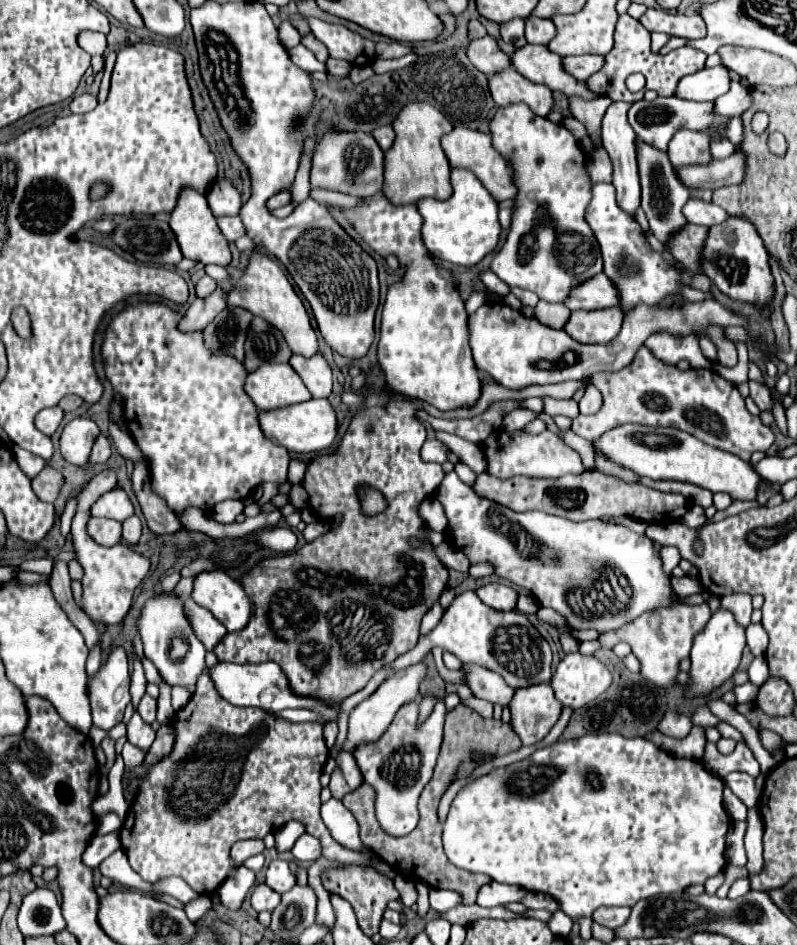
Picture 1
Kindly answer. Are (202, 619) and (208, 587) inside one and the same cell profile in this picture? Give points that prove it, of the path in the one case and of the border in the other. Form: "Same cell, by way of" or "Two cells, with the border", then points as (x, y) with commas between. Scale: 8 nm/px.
Two cells, with the border (190, 598), (193, 598), (197, 605), (208, 609), (213, 614), (213, 617), (227, 628), (228, 632)

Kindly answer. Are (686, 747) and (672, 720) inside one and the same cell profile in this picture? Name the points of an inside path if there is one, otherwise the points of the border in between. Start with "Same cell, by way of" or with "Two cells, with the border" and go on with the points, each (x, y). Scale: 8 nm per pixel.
Two cells, with the border (657, 730), (663, 733), (663, 735), (668, 735), (669, 737), (675, 739), (684, 739), (685, 737), (687, 737), (687, 735), (689, 735), (692, 729)

